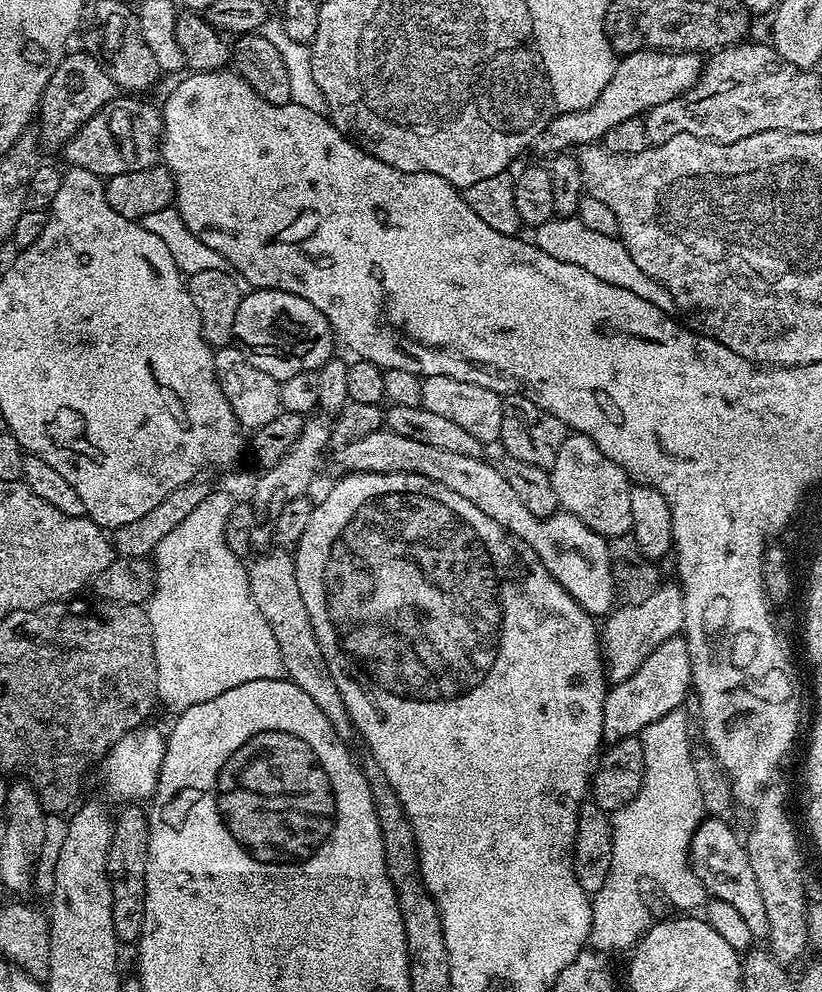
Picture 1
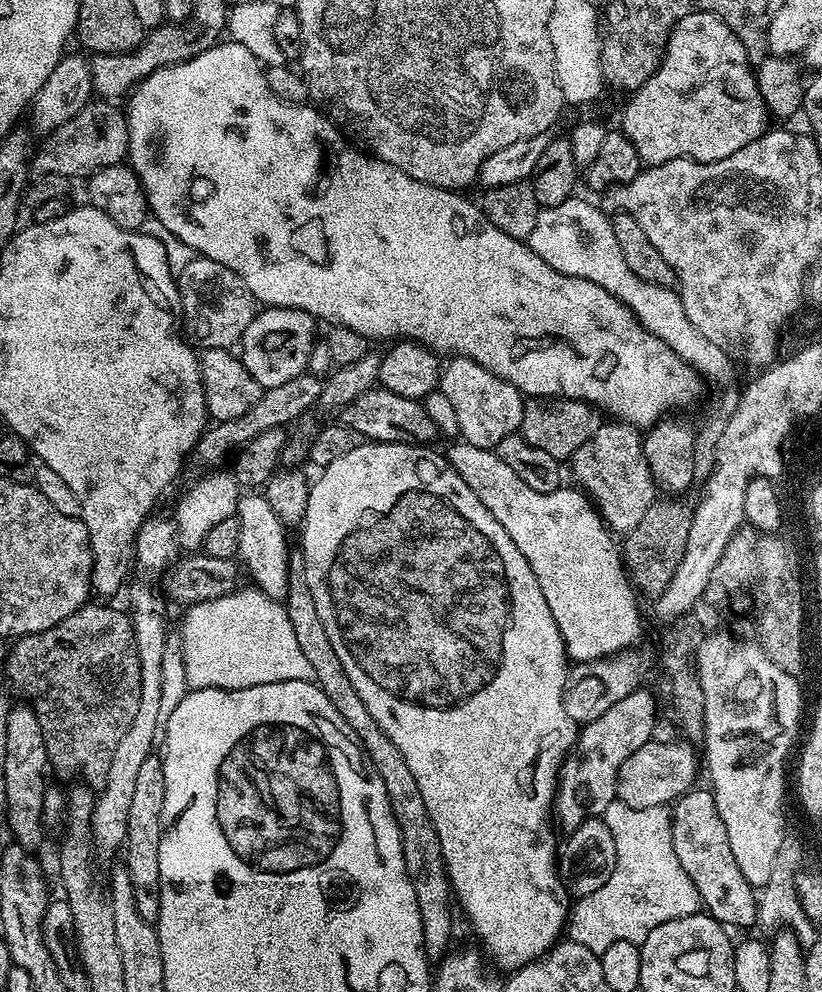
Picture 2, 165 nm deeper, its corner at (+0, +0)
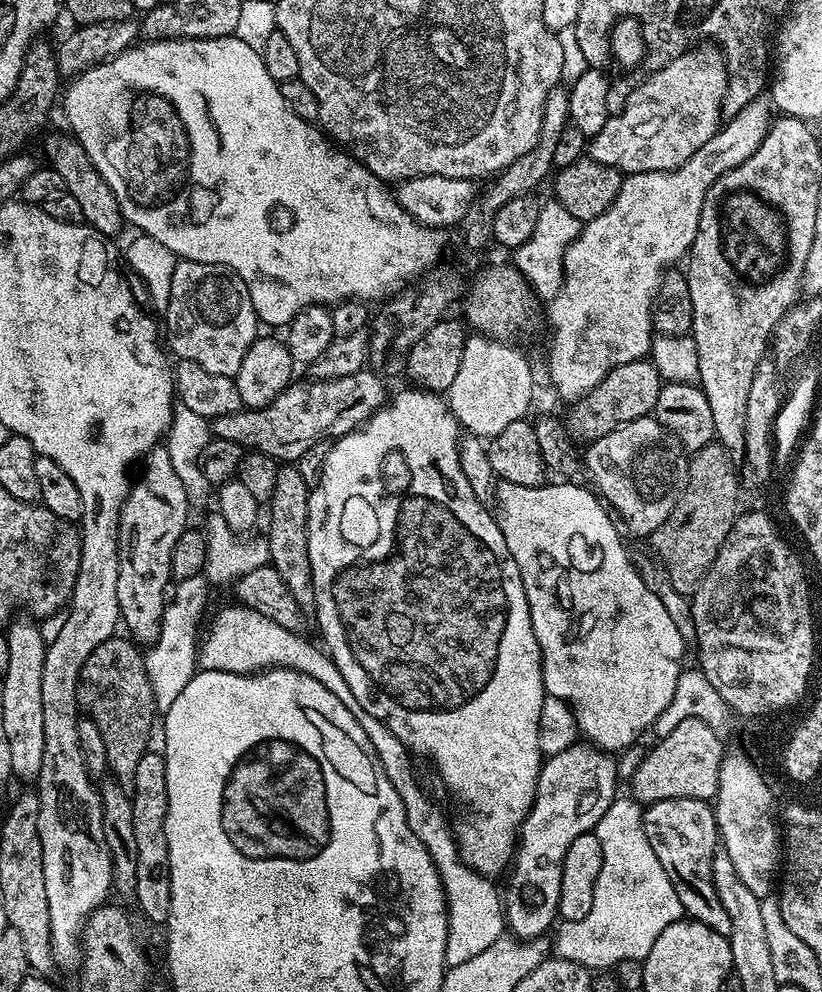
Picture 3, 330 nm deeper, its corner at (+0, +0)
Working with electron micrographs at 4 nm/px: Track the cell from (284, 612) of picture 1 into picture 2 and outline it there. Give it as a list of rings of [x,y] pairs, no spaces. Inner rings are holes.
[[[262,494],[241,495],[235,518],[241,530],[238,536],[239,563],[246,569],[247,575],[248,572],[252,575],[251,583],[255,587],[265,592],[271,600],[284,602],[288,592],[290,546],[283,522],[278,518],[278,514],[274,514],[274,510],[270,510],[270,502],[266,502]]]

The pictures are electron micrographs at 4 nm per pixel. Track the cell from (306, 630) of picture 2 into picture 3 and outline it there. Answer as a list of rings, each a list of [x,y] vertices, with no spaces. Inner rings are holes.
[[[294,464],[280,465],[275,479],[274,490],[268,501],[266,514],[268,518],[268,532],[266,539],[269,544],[269,556],[272,567],[278,570],[282,580],[293,594],[294,600],[306,614],[311,613],[316,606],[313,588],[313,574],[310,570],[308,546],[308,516],[309,491],[305,478]]]

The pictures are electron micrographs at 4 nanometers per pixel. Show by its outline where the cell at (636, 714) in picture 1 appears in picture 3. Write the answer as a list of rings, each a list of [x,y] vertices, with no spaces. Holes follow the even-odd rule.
[[[575,742],[541,763],[536,797],[518,833],[514,859],[507,873],[508,889],[504,888],[502,892],[504,919],[511,935],[522,940],[534,940],[537,936],[545,935],[557,923],[560,910],[558,898],[562,890],[562,870],[558,865],[566,858],[570,842],[574,842],[578,834],[593,831],[602,814],[606,814],[612,801],[617,799],[616,764],[612,760],[615,759],[609,753],[587,742]]]

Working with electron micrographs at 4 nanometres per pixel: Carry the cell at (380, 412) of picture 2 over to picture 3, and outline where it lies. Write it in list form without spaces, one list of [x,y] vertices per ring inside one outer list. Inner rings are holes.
[[[371,370],[346,374],[344,378],[293,382],[264,408],[211,417],[210,432],[217,440],[234,442],[239,448],[273,456],[277,462],[296,462],[313,451],[323,436],[339,438],[354,432],[380,408],[385,407],[384,384]]]

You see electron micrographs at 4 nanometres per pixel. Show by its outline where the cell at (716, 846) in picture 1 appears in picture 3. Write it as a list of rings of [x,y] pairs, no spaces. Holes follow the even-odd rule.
[[[670,798],[659,800],[644,808],[644,829],[650,841],[650,850],[658,854],[666,878],[678,894],[685,913],[691,919],[710,926],[710,930],[727,933],[730,930],[730,914],[726,914],[712,881],[712,855],[718,850],[718,831],[713,805],[694,798]]]

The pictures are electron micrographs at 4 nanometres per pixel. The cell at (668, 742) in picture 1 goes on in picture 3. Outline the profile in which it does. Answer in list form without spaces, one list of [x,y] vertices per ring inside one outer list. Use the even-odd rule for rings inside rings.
[[[627,799],[613,800],[594,829],[598,842],[602,842],[602,870],[598,870],[598,882],[594,882],[594,903],[590,905],[590,914],[577,920],[560,920],[554,928],[555,955],[562,960],[583,964],[589,970],[644,961],[650,954],[650,946],[658,942],[658,934],[685,915],[670,878],[666,878],[666,870],[662,870],[662,862],[658,862],[658,854],[650,850],[644,829],[644,808],[635,799]]]

